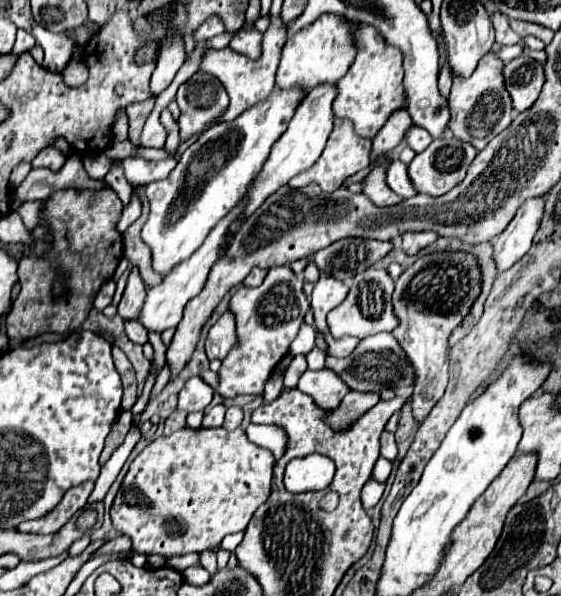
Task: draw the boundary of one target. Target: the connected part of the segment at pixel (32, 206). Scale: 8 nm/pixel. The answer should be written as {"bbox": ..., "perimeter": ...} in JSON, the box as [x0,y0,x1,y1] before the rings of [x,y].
{"bbox":[16,201,40,229],"perimeter":[[[26,201],[26,203],[22,203],[18,209],[16,209],[16,213],[22,217],[22,221],[24,221],[24,225],[28,227],[28,229],[34,229],[40,221],[38,221],[38,211],[40,211],[40,201]]]}

